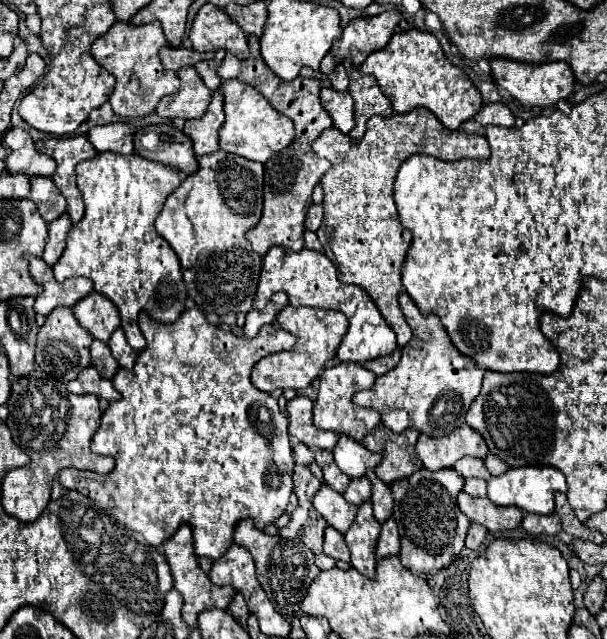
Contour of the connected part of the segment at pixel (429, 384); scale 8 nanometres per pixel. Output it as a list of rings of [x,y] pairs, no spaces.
[[[407,292],[399,294],[399,304],[413,330],[413,338],[401,350],[399,364],[391,372],[379,376],[373,388],[357,392],[353,404],[377,410],[383,424],[395,434],[401,434],[405,428],[415,428],[421,434],[443,438],[465,424],[465,414],[481,392],[485,372],[473,366],[473,360],[453,346],[437,316],[423,316],[419,312]]]

